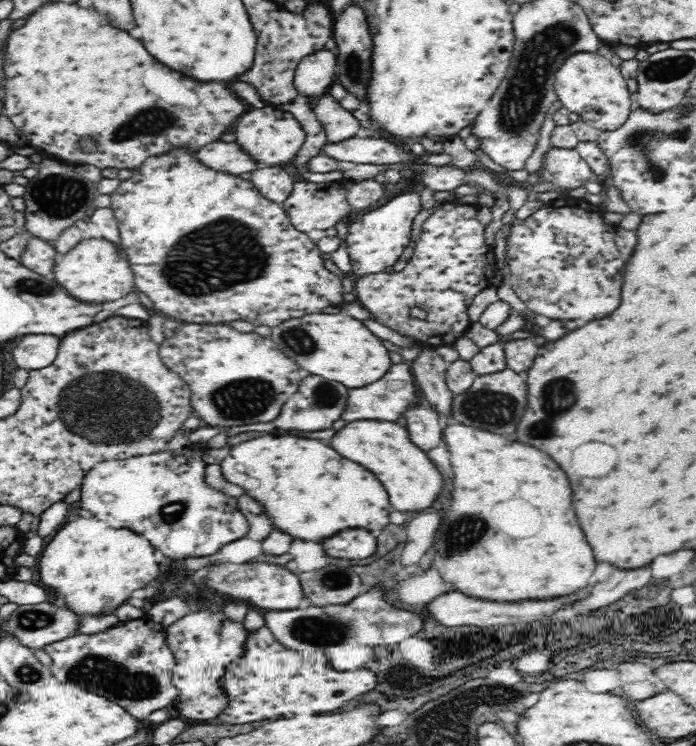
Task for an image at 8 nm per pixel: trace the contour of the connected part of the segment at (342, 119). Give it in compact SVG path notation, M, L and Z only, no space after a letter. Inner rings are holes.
M327 91L313 102L315 115L328 134L328 143L341 142L354 137L361 128L360 122Z

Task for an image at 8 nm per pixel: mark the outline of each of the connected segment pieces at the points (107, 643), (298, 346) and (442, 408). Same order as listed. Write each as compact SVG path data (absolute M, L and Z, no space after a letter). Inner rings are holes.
M145 616L108 628L104 632L74 634L43 646L50 659L53 680L75 683L88 692L124 707L132 716L144 720L154 710L164 709L178 696L171 679L174 655L166 642L166 629Z
M325 310L288 318L271 328L270 338L288 358L295 360L307 374L342 382L356 389L380 380L392 366L388 350L378 337L359 320L340 310Z
M426 344L420 345L420 351L416 358L410 362L411 373L417 380L416 384L419 384L421 390L424 391L424 396L441 416L448 416L450 414L450 406L452 406L453 392L448 390L446 384L446 370L447 362L437 353L437 347L432 347Z

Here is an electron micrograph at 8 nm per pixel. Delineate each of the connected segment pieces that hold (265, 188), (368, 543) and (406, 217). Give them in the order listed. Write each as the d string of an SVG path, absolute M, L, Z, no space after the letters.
M260 166L252 172L250 182L262 197L280 204L290 196L297 179L290 167Z
M366 528L344 530L344 532L340 532L340 534L324 540L322 546L328 556L349 560L368 558L378 548L376 534L372 536L372 532L368 532Z
M406 193L393 197L375 210L352 219L344 246L352 261L351 277L360 278L369 274L384 272L399 260L404 249L410 244L412 222L420 211L420 195Z

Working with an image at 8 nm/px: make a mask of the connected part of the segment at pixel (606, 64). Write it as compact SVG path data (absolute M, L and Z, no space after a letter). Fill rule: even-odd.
M574 52L556 71L555 91L561 106L580 115L581 121L602 131L614 131L623 126L632 111L631 92L620 69L597 52Z

